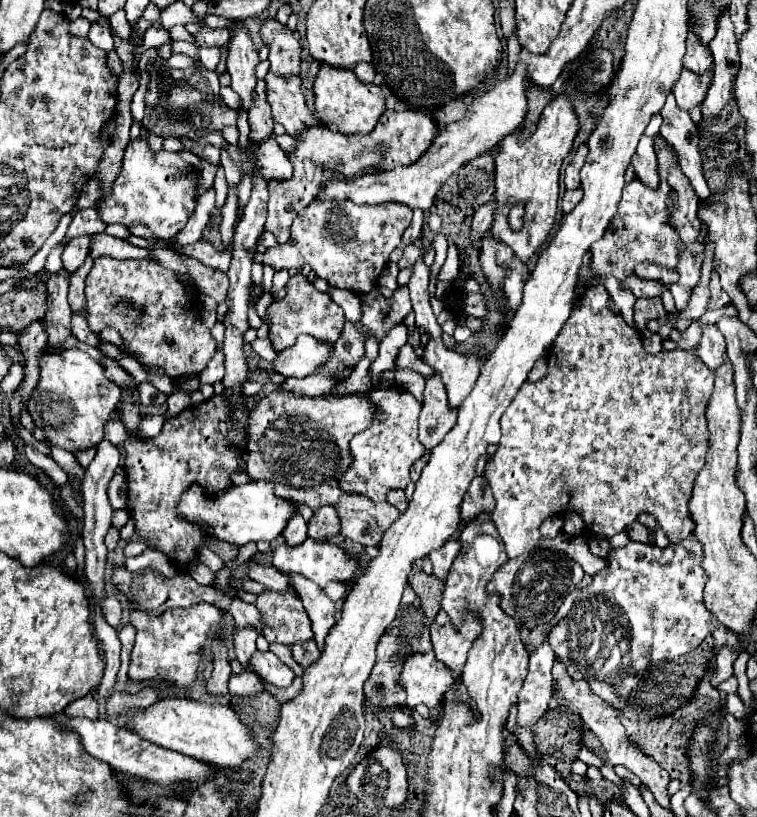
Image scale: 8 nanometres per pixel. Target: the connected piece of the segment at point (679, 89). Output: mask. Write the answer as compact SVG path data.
M682 70L678 82L672 88L672 94L676 96L678 108L690 112L692 108L702 104L706 96L706 88L710 88L710 74L698 76L690 70Z

